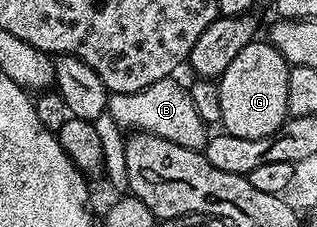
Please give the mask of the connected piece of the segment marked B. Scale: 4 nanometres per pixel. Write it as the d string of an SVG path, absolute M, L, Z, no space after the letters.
M170 76L154 82L143 90L137 90L133 94L111 93L109 97L109 114L119 124L123 131L138 131L140 133L152 133L161 139L169 139L173 143L181 143L181 147L202 150L207 144L209 136L208 126L204 125L201 115L197 115L197 107L193 107L193 99L186 88L183 89Z

